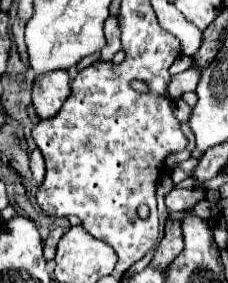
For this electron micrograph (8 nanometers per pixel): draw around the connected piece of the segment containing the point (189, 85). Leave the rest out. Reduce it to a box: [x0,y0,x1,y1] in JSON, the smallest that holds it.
[168,66,202,100]

